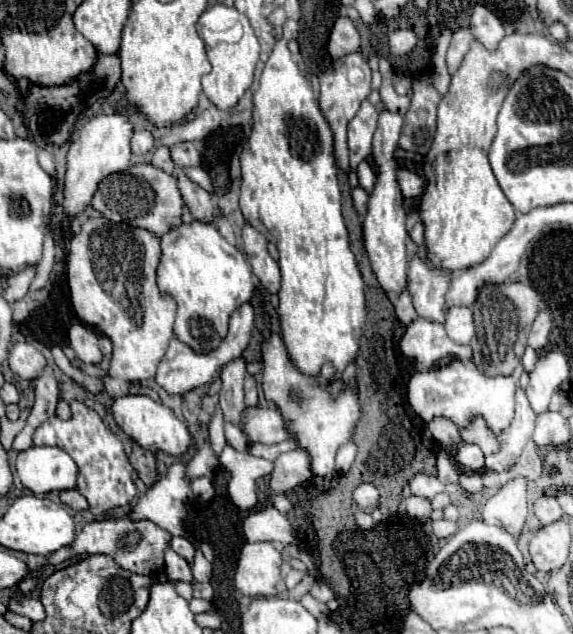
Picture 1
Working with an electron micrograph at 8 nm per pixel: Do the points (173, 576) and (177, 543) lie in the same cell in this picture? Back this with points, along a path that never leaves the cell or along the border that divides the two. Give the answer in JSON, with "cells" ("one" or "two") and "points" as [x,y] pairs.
{"cells":"two","points":[[170,547],[191,565]]}

